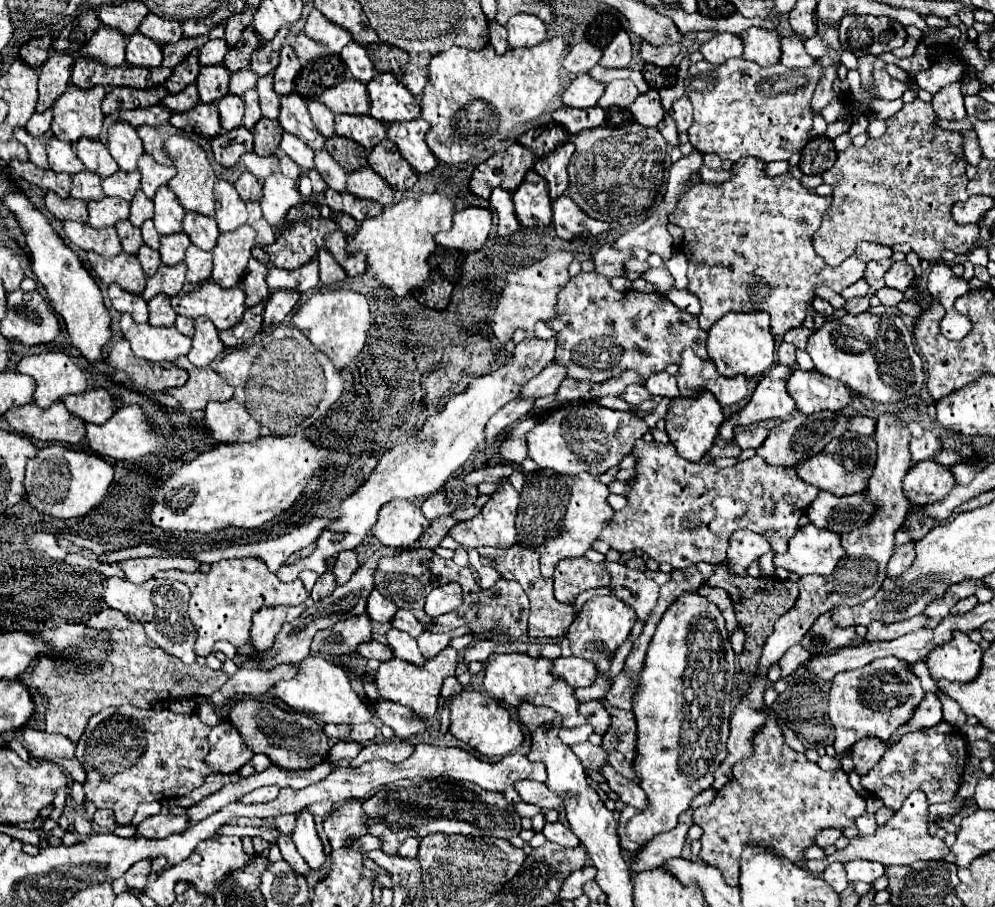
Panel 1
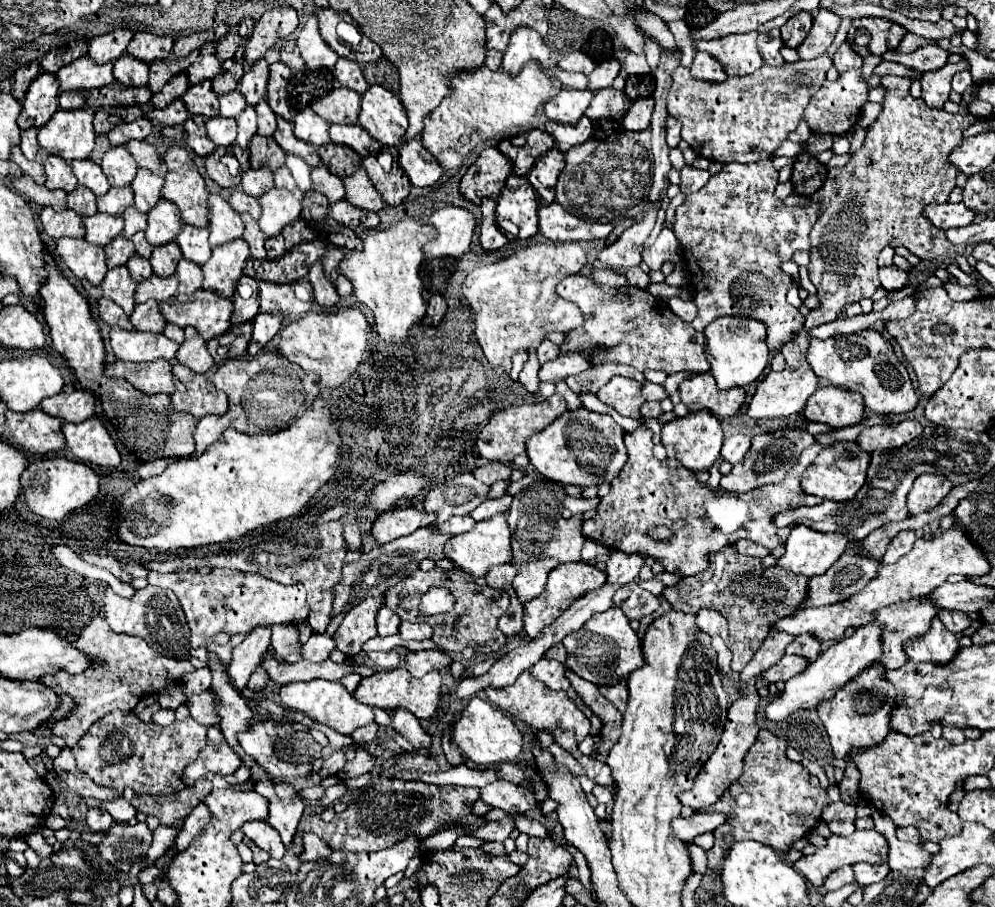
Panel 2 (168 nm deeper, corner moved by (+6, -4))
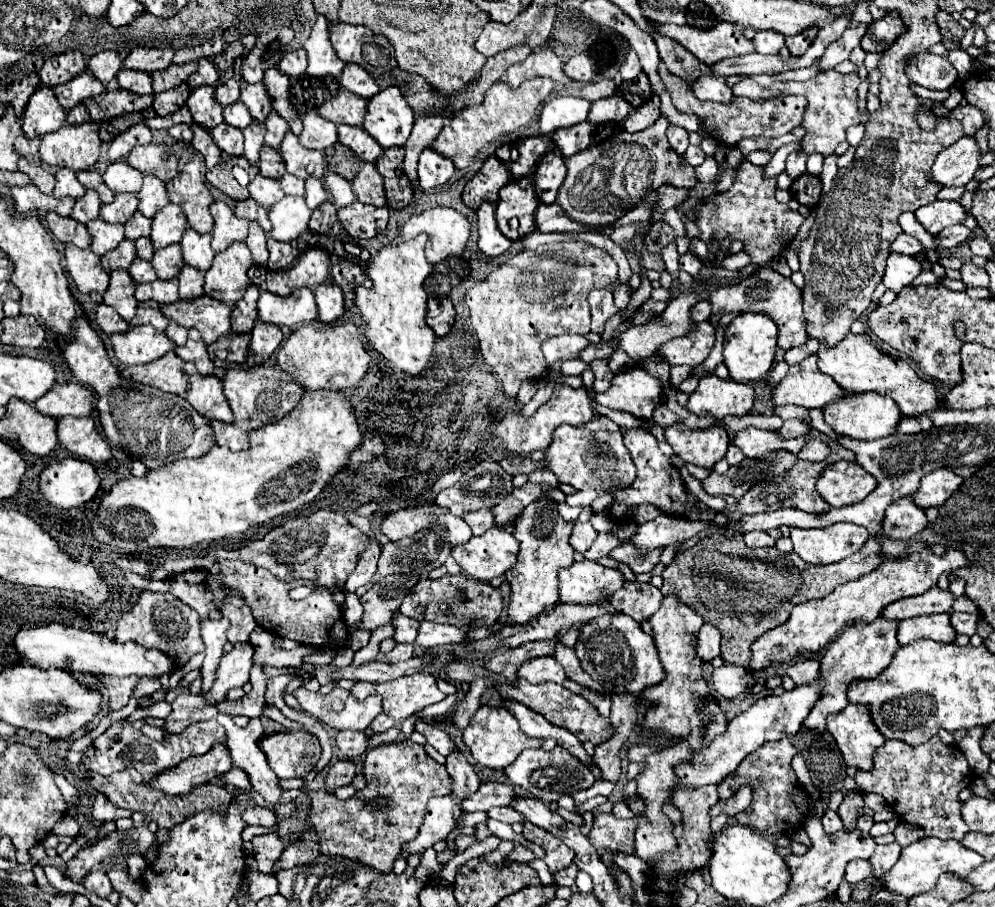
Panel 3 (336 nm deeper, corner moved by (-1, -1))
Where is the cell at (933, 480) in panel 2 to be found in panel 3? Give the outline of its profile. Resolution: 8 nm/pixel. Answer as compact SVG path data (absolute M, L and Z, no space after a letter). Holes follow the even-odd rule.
M948 468L934 470L922 478L922 484L920 484L918 492L914 494L914 502L922 510L930 508L930 506L940 506L956 492L956 488L960 484L962 484L962 478L956 476L954 472L950 472Z

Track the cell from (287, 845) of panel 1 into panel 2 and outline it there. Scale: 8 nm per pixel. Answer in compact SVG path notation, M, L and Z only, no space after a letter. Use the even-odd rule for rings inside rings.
M249 821L243 827L243 833L261 849L265 849L273 859L283 859L285 857L285 847L281 843L281 837L277 831L267 823L267 821Z

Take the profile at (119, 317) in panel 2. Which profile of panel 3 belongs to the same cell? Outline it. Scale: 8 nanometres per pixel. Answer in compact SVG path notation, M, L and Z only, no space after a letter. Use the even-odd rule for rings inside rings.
M100 304L98 308L96 308L96 322L98 322L98 326L100 326L100 330L102 332L106 332L106 334L116 334L116 332L126 332L130 326L128 326L128 322L124 322L118 314L116 314L116 310L112 308L112 306L106 306L106 304Z

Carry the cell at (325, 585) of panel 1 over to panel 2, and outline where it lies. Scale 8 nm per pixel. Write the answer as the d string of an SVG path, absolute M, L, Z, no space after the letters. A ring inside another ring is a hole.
M297 519L295 527L281 535L267 537L255 545L243 545L241 541L229 541L215 547L209 555L205 555L205 567L225 567L237 571L259 573L267 579L273 579L283 585L303 583L307 589L309 617L313 633L325 633L329 625L329 611L333 601L333 585L341 581L341 567L345 561L347 545L343 541L343 525L339 521L331 523L305 523L305 519Z

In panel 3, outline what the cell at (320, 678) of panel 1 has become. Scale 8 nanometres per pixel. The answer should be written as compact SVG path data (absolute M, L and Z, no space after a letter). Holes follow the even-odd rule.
M298 688L294 696L304 712L334 730L366 730L382 712L380 696L368 696L358 702L348 690L342 688L334 688L330 694Z

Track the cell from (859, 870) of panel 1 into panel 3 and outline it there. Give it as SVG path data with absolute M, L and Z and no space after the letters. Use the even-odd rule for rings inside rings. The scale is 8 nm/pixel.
M898 842L878 846L876 852L870 858L870 862L874 866L874 876L880 876L880 874L888 872L888 868L892 868L896 864L896 860L900 858L900 852L902 852L902 848L900 848Z

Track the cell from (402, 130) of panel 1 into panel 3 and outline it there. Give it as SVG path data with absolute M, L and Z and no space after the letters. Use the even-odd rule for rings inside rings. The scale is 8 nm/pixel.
M426 148L422 152L420 162L418 162L418 176L420 176L420 186L424 190L446 184L454 172L456 172L456 168L454 168L452 160L440 156L438 152L434 152L430 148Z

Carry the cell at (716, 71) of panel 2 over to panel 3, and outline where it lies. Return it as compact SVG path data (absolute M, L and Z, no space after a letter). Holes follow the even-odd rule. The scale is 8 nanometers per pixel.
M712 72L704 74L692 84L692 90L698 100L710 100L710 102L720 102L720 104L732 104L734 94L726 86L726 78L712 76Z

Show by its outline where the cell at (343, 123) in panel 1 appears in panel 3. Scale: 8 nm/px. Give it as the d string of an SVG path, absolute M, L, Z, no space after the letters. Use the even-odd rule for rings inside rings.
M340 124L338 126L338 142L348 146L364 162L376 162L384 152L380 148L380 144L368 132L364 132L364 128L360 128L360 126Z

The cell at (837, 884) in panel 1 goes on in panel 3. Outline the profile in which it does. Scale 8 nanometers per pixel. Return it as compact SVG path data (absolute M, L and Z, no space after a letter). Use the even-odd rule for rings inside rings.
M852 860L852 862L848 862L844 878L850 884L858 884L860 880L870 878L870 876L872 876L872 864L870 864L870 860Z

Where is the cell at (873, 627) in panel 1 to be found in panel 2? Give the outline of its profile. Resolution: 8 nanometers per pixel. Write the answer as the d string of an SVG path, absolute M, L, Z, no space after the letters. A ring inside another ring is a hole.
M873 621L869 625L859 627L851 637L841 639L841 641L833 643L831 647L827 647L801 675L795 675L785 683L785 691L779 695L779 699L775 699L773 703L767 705L765 717L771 721L783 721L791 713L795 713L799 707L817 707L821 701L831 699L845 683L855 679L871 663L881 659L881 655L883 655L883 643L881 643L883 631L885 631L885 627L881 627L881 623L877 623L877 621Z

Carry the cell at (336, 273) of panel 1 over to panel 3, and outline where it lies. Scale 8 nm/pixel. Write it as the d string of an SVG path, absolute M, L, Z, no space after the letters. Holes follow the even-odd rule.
M320 284L314 288L318 304L318 320L324 324L334 324L344 314L344 296L336 284Z

